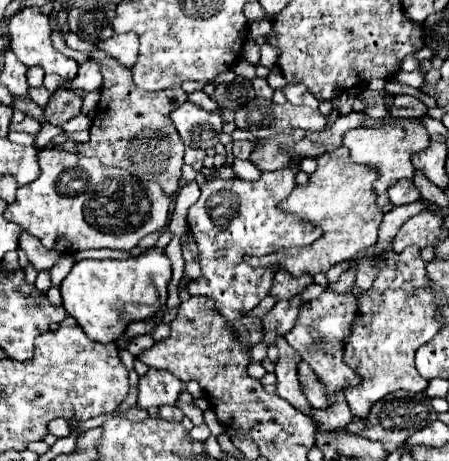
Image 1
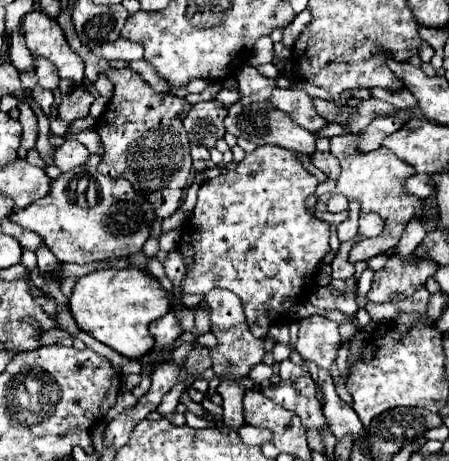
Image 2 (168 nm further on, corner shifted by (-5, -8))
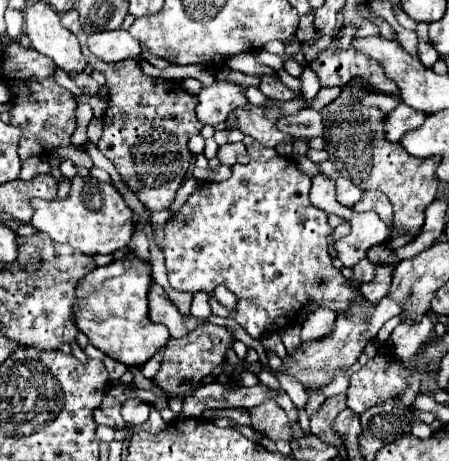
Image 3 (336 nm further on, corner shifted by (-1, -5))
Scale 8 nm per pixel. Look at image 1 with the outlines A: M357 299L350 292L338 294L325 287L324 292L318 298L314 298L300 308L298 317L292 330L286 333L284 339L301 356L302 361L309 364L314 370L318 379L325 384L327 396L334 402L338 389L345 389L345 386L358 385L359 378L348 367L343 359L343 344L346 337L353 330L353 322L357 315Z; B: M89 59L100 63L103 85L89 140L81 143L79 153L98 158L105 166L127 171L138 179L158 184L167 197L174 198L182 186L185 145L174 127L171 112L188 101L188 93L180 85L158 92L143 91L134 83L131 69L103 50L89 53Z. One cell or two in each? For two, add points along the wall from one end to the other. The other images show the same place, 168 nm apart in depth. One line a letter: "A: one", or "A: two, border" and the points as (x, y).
A: one
B: one

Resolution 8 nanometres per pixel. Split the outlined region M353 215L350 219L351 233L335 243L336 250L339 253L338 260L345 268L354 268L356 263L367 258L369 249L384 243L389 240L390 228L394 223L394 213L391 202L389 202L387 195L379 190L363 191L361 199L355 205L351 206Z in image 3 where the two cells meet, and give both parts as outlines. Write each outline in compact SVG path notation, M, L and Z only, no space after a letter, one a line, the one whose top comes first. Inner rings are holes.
M379 190L363 191L361 199L355 205L351 206L356 213L375 212L387 228L392 228L394 223L394 213L391 202L387 195Z
M375 212L356 213L350 219L351 233L335 243L338 260L345 268L354 268L356 263L367 258L369 249L389 240L390 228Z

